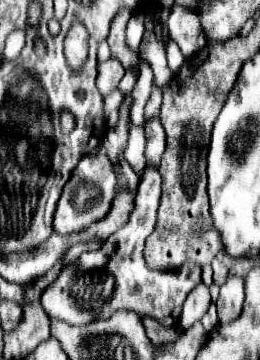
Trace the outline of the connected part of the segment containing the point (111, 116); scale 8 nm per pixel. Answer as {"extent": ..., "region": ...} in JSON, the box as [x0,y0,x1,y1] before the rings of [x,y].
{"extent":[105,91,123,127],"region":[[[111,91],[111,95],[105,97],[105,121],[107,121],[107,127],[115,125],[115,121],[117,121],[117,109],[121,105],[121,99],[123,99],[123,95],[119,91]]]}

